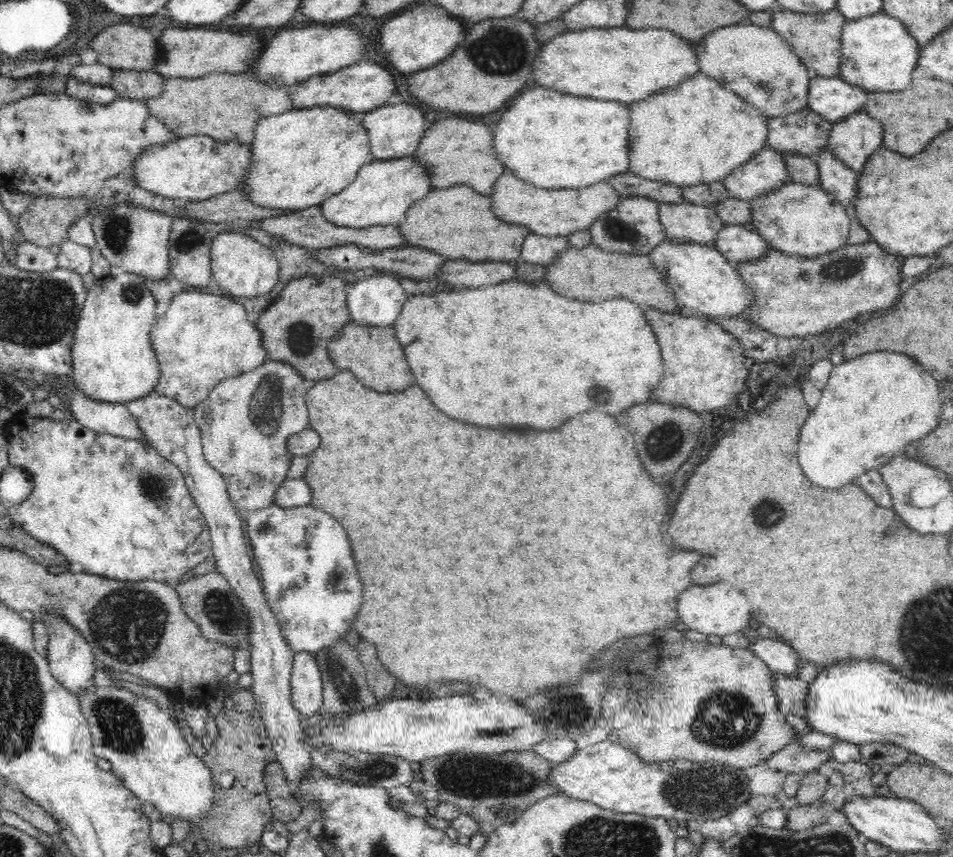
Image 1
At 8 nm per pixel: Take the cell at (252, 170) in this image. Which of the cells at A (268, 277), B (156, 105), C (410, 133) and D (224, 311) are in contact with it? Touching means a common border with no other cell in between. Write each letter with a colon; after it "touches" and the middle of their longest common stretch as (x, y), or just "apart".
A: apart
B: touches (264, 117)
C: touches (366, 140)
D: apart

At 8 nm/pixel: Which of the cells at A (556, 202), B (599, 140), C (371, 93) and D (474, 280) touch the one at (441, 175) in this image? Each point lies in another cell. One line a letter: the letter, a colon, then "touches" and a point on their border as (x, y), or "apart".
A: touches (494, 181)
B: touches (493, 150)
C: apart
D: apart

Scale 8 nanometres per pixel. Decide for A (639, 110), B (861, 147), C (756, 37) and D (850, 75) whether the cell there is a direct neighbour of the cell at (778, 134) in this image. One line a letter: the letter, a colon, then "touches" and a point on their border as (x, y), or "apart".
A: touches (766, 131)
B: touches (827, 135)
C: touches (786, 113)
D: apart

